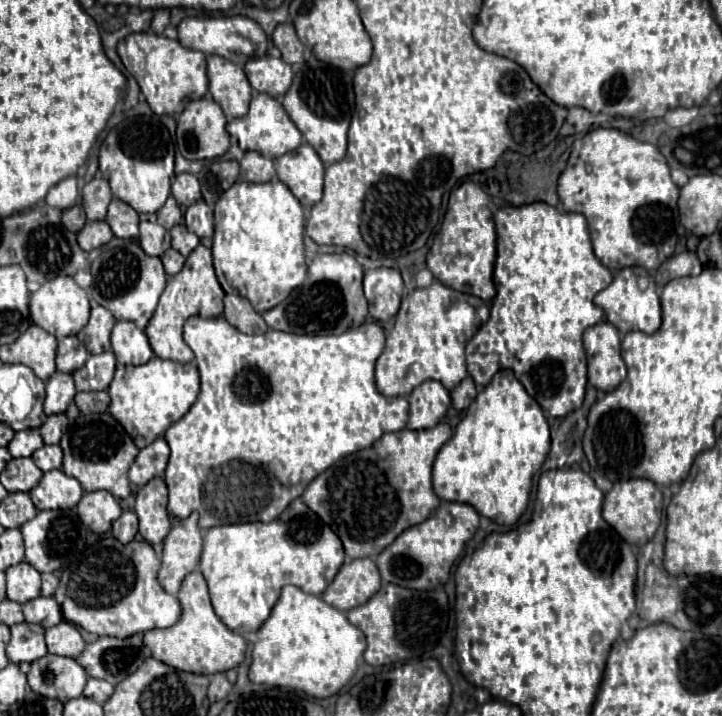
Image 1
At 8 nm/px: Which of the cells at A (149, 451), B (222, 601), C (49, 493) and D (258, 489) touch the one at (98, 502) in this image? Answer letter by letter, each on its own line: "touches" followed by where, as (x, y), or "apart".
A: apart
B: apart
C: touches (79, 501)
D: apart

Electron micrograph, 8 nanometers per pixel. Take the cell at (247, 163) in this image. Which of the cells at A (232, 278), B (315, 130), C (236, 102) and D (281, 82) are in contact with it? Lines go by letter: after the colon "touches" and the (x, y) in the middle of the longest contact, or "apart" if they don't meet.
A: touches (253, 181)
B: apart
C: apart
D: apart

